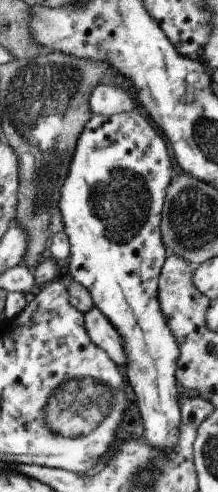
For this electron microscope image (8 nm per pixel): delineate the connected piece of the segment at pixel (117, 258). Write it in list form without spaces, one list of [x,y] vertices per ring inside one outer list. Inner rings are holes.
[[[131,110],[120,114],[113,114],[109,117],[92,114],[83,126],[81,133],[76,137],[76,144],[69,160],[69,167],[61,187],[59,188],[59,197],[57,207],[61,214],[61,223],[63,233],[68,239],[69,249],[67,261],[67,277],[82,285],[91,296],[93,305],[107,318],[112,328],[117,331],[117,335],[121,338],[122,348],[124,351],[124,368],[126,379],[130,383],[131,389],[135,391],[137,407],[143,420],[143,439],[154,448],[160,449],[162,452],[172,450],[175,442],[178,441],[178,427],[180,424],[180,411],[177,405],[177,387],[175,387],[176,361],[179,355],[177,340],[170,332],[170,329],[163,319],[160,305],[157,299],[158,275],[160,267],[164,262],[164,258],[168,254],[162,243],[159,224],[160,213],[164,205],[166,187],[173,177],[173,167],[167,156],[167,147],[163,139],[155,133],[155,129],[151,127],[151,123],[139,113],[139,110]]]

